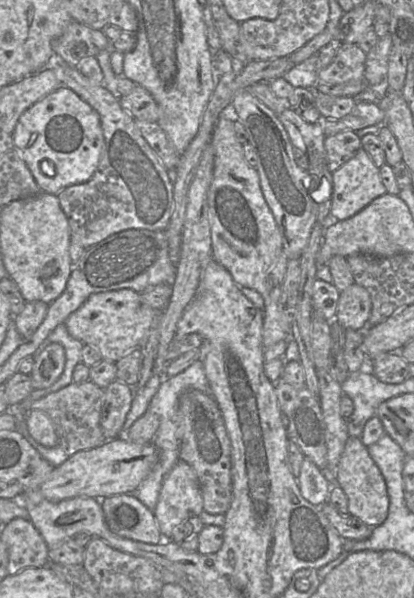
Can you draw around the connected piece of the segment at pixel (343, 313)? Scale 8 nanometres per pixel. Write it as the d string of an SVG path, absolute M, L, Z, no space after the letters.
M353 284L340 293L334 319L346 330L365 330L371 309L369 292Z

